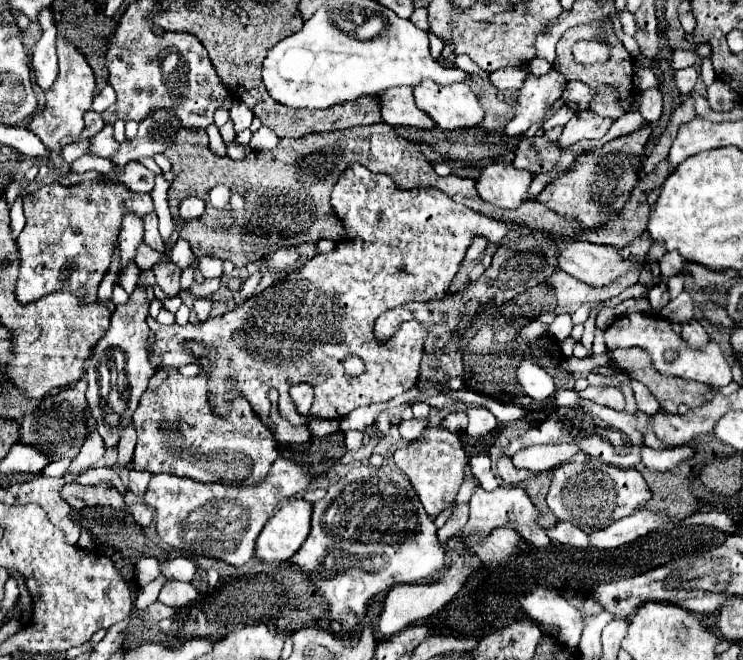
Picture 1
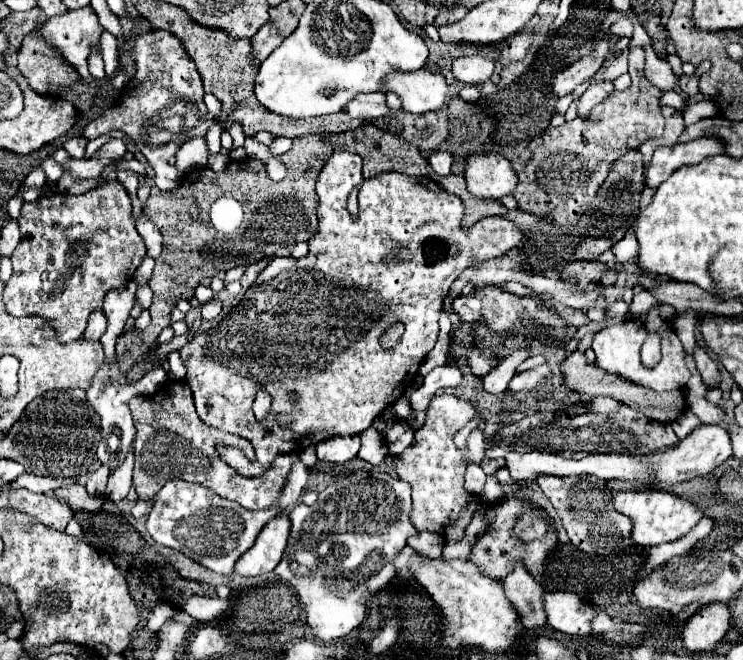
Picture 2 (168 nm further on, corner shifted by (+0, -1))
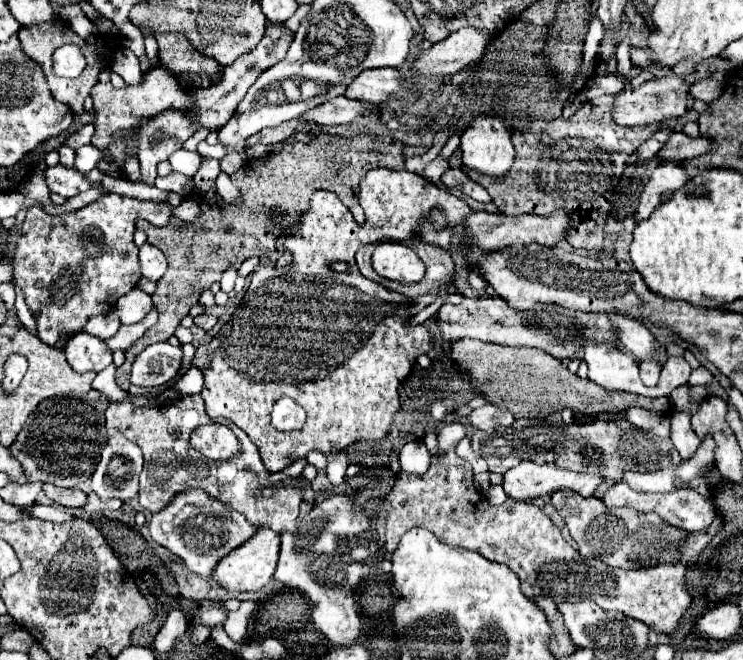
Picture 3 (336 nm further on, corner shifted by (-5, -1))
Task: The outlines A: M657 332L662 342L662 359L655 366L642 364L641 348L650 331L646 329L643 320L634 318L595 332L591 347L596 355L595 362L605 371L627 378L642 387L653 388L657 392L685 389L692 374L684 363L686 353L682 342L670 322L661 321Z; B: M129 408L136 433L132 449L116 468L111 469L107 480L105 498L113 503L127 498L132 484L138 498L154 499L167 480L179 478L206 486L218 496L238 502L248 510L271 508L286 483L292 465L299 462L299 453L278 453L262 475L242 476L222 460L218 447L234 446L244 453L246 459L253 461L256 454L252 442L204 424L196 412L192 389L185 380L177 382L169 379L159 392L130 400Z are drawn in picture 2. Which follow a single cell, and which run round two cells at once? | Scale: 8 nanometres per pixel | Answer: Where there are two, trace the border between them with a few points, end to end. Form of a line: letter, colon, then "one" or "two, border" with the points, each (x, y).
A: one
B: two, border (132, 447), (134, 450), (132, 465), (133, 483)

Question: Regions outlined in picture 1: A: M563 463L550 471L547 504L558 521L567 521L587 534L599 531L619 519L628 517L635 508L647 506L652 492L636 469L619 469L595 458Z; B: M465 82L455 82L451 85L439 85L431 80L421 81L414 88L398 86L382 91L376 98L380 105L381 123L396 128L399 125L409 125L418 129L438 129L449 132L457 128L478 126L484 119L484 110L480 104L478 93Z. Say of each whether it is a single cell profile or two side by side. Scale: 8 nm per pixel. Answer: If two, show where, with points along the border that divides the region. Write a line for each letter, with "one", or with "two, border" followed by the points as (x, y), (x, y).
A: one
B: two, border (413, 88), (412, 93), (415, 104), (433, 121), (436, 128)

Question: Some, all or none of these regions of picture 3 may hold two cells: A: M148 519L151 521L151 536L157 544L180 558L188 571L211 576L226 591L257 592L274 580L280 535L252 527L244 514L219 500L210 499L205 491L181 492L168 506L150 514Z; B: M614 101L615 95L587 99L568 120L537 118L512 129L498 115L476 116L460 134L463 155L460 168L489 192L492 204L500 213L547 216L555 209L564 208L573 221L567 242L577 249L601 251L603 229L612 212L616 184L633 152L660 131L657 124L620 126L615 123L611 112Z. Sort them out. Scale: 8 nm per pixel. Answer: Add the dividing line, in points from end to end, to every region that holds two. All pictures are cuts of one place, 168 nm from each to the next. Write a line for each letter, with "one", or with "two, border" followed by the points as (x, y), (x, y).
A: two, border (256, 529), (246, 540), (237, 547), (232, 548), (211, 569), (210, 575)
B: two, border (510, 129), (514, 157), (510, 168), (502, 175), (481, 173), (462, 164)

